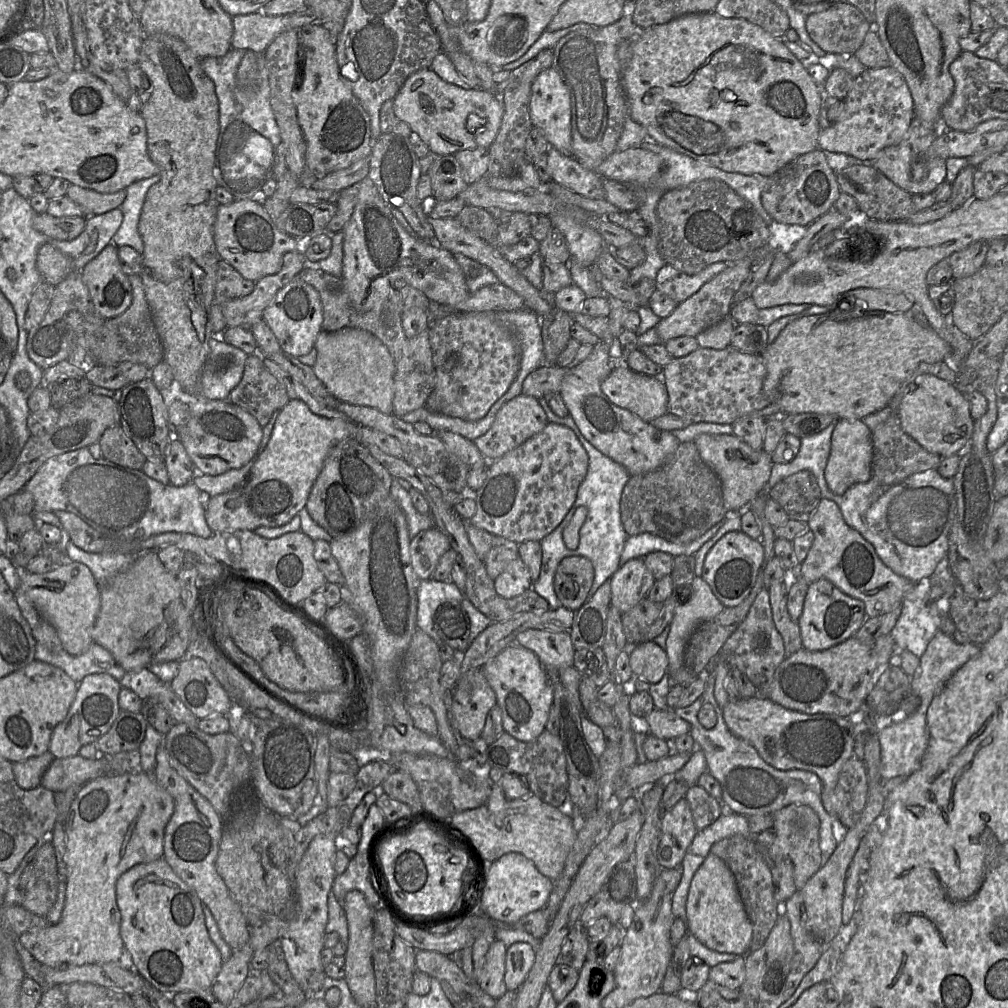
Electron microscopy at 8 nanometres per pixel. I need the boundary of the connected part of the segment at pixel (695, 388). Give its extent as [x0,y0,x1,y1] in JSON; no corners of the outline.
[661,346,780,424]

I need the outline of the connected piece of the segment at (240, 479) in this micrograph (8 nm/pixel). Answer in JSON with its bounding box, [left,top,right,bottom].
[192,458,255,497]

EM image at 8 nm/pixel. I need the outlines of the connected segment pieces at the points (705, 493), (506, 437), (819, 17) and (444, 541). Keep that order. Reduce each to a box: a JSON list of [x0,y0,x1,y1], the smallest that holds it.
[[621,442,725,543],[473,394,547,461],[806,3,873,55],[410,526,450,580]]

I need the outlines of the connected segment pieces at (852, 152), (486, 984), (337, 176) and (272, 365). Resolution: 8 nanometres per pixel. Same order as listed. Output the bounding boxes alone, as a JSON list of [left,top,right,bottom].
[[818,67,914,160],[477,939,507,1000],[310,155,370,192],[264,358,349,420]]

